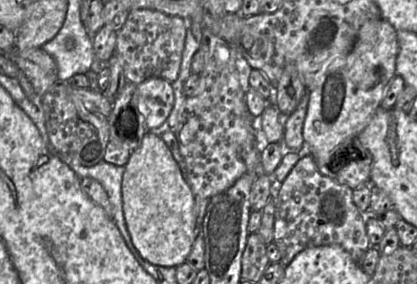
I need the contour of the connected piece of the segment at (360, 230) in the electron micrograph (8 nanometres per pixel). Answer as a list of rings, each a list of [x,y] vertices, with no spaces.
[[[303,152],[301,159],[294,165],[281,185],[275,188],[275,223],[273,242],[280,254],[280,263],[287,266],[304,249],[326,245],[339,245],[346,250],[353,261],[362,260],[371,247],[366,234],[366,217],[353,202],[353,189],[338,183],[333,178],[323,175],[317,168],[311,155]]]

